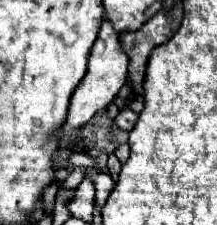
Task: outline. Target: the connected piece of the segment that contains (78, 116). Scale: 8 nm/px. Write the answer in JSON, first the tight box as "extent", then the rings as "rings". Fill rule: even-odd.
{"extent":[65,20,129,128],"rings":[[[103,20],[99,36],[93,46],[93,52],[89,54],[89,72],[85,74],[81,88],[77,88],[77,92],[73,92],[73,104],[69,106],[69,124],[65,124],[65,128],[77,128],[77,126],[89,122],[99,110],[105,110],[111,104],[111,100],[117,96],[121,86],[125,84],[127,66],[129,66],[129,58],[121,48],[119,34],[115,32],[115,28],[109,20]]]}

